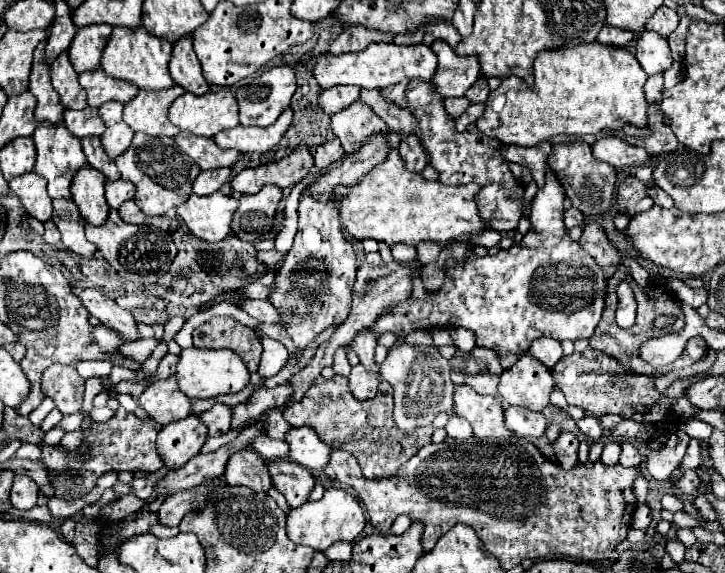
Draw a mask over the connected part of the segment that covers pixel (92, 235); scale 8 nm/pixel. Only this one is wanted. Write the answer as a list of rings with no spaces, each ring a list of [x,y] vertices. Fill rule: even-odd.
[[[117,210],[109,212],[109,218],[103,226],[85,226],[87,240],[95,246],[123,246],[121,242],[131,242],[131,224],[123,222]]]

